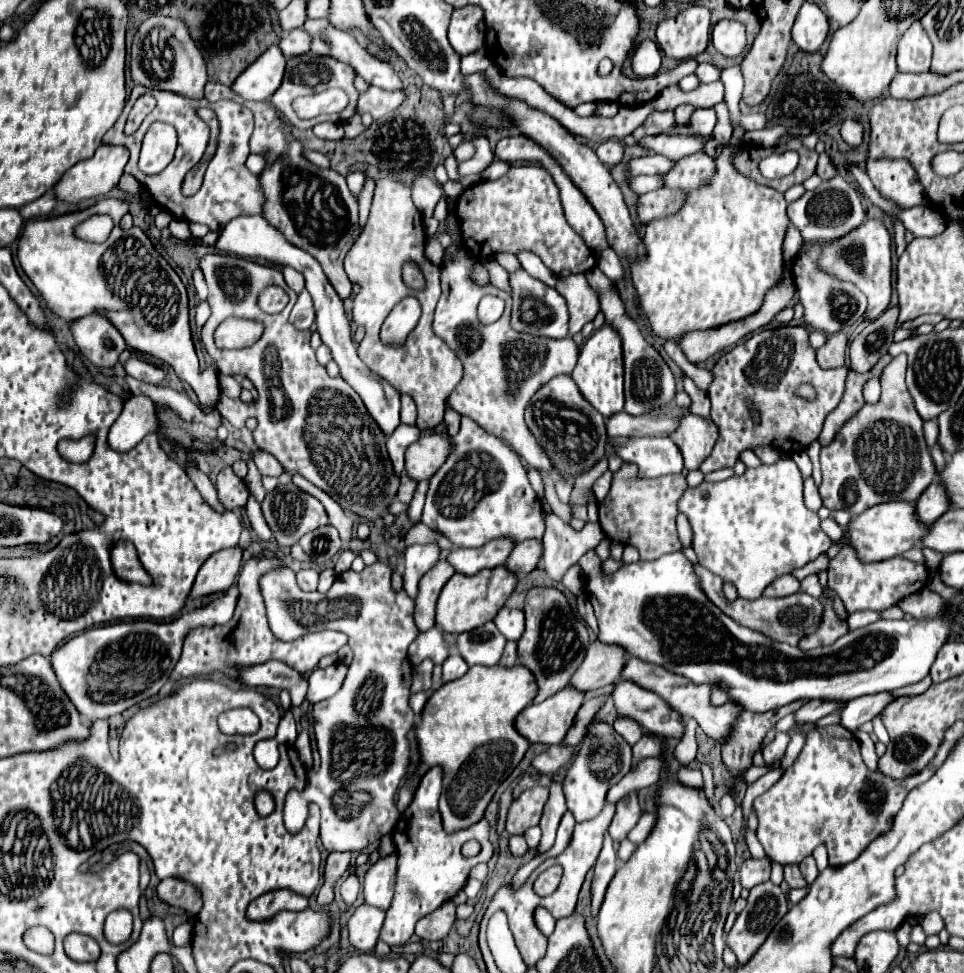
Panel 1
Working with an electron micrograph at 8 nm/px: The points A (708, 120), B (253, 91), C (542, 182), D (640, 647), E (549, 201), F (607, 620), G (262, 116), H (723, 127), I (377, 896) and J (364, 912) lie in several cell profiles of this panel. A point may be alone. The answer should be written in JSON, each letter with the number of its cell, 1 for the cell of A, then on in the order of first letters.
{"A":1,"B":2,"C":3,"D":4,"E":3,"F":4,"G":5,"H":6,"I":7,"J":8}

